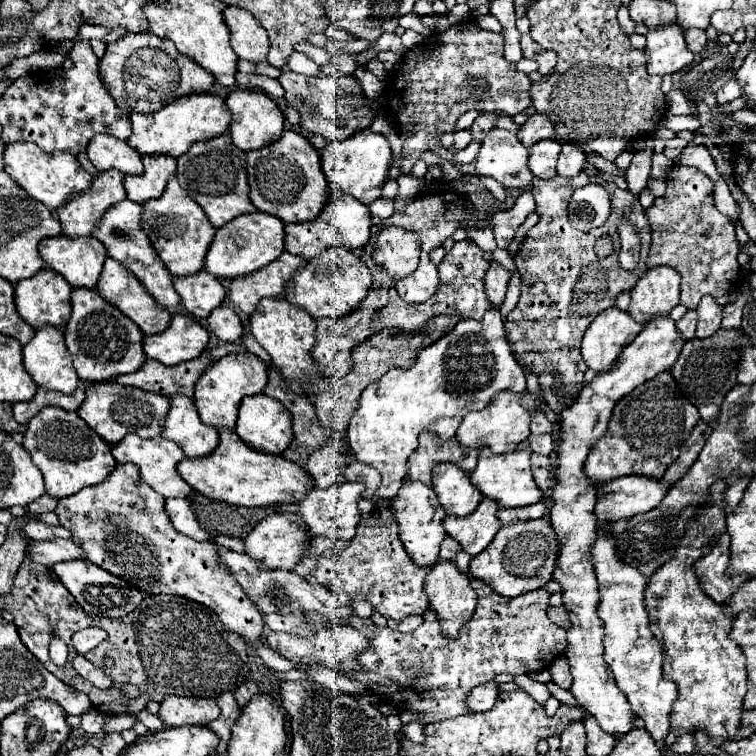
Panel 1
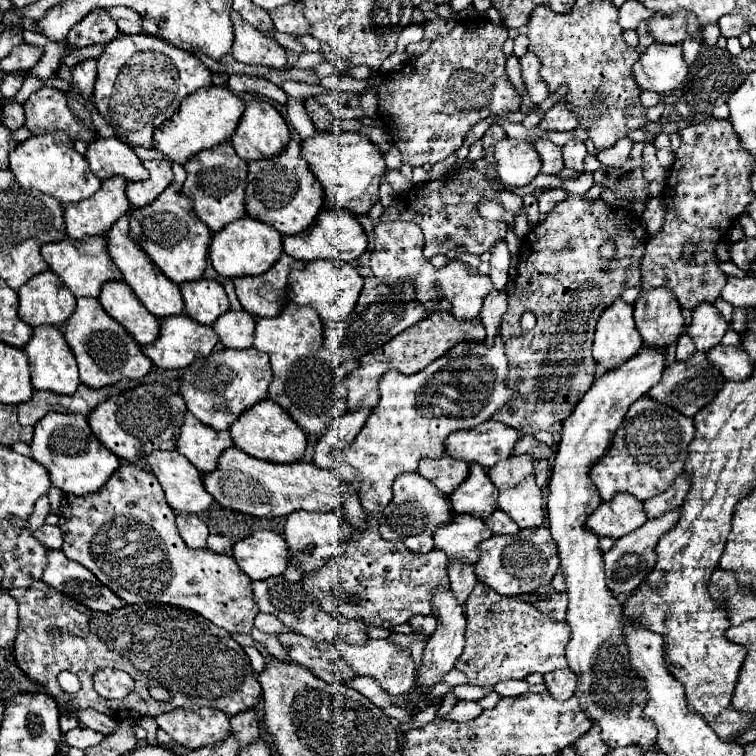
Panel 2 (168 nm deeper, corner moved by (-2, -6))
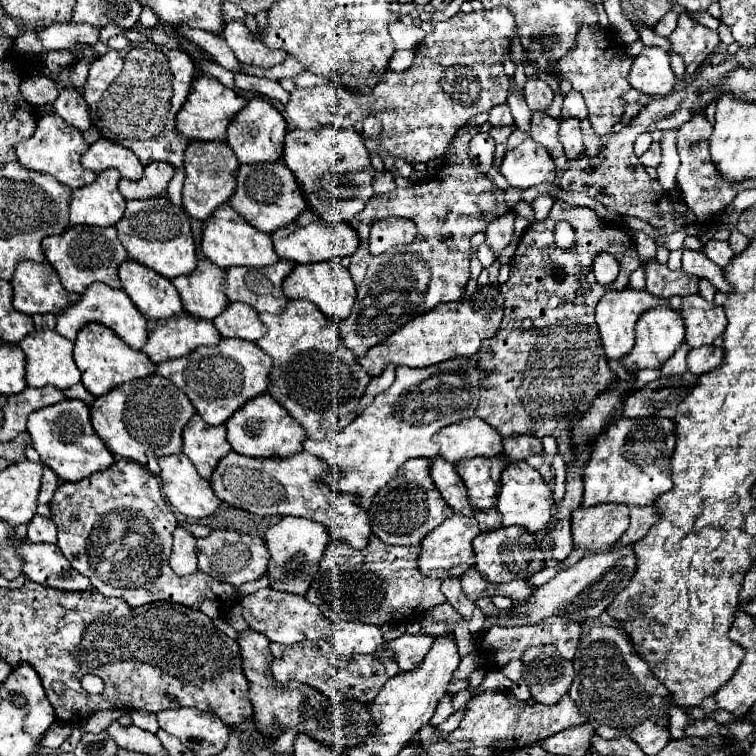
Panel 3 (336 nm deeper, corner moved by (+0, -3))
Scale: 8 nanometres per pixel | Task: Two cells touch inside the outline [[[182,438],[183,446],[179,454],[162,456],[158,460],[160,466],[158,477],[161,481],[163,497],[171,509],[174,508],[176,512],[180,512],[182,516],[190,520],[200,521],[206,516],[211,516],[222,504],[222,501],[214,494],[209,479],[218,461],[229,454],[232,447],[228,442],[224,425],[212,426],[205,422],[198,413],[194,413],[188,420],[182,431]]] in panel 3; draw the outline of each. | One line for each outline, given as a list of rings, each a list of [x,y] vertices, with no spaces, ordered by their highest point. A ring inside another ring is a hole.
[[[194,413],[182,431],[185,454],[202,478],[209,480],[221,458],[231,452],[224,425],[212,426]]]
[[[183,452],[162,456],[162,458],[158,460],[158,464],[160,466],[158,477],[161,481],[163,497],[165,497],[171,509],[174,508],[174,510],[180,512],[182,516],[186,516],[186,518],[190,518],[190,520],[200,521],[200,519],[206,518],[206,516],[211,516],[222,504],[222,501],[214,494],[214,490],[212,490],[212,486],[210,486],[210,481],[202,478],[202,476],[198,474],[192,462],[190,462]]]

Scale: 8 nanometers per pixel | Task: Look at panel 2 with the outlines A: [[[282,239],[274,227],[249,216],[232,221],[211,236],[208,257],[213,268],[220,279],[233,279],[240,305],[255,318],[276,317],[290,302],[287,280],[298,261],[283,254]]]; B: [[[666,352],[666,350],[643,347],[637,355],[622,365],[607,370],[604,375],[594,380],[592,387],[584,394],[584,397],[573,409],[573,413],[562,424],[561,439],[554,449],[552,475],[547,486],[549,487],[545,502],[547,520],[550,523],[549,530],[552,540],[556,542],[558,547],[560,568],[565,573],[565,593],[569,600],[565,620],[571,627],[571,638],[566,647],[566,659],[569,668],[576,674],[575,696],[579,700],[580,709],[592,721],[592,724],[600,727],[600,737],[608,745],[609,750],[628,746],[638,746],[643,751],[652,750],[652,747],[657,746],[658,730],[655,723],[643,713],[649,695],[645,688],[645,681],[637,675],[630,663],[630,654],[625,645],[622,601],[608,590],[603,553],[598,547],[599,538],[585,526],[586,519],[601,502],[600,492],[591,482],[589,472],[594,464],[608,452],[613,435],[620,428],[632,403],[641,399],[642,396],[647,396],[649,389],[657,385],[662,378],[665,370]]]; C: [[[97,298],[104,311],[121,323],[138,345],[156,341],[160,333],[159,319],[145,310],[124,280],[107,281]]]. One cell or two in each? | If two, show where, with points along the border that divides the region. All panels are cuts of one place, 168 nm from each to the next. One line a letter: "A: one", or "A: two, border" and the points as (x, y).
A: two, border (283, 254), (261, 273), (240, 275), (232, 278)
B: one
C: one

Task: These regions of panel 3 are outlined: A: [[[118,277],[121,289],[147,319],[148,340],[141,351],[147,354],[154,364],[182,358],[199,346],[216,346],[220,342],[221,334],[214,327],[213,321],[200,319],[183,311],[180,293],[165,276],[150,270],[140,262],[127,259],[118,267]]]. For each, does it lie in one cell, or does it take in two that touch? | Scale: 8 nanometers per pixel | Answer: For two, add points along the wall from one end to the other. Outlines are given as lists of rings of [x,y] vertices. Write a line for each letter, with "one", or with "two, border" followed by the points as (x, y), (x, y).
A: two, border (182, 311), (165, 318), (147, 319)

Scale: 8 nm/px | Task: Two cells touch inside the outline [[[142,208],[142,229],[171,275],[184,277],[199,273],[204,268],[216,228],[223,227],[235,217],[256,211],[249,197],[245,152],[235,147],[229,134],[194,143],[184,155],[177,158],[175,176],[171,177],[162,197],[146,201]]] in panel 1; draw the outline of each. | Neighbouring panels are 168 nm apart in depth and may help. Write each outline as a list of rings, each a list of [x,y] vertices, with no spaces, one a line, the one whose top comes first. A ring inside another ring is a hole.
[[[229,134],[191,145],[184,155],[177,158],[175,176],[183,192],[202,207],[214,228],[223,227],[235,217],[256,211],[249,197],[245,152],[235,147]]]
[[[172,176],[162,197],[150,199],[142,204],[142,229],[148,235],[155,253],[158,253],[172,276],[187,276],[199,273],[204,268],[208,248],[216,233],[202,207],[190,200],[178,184],[177,176]]]

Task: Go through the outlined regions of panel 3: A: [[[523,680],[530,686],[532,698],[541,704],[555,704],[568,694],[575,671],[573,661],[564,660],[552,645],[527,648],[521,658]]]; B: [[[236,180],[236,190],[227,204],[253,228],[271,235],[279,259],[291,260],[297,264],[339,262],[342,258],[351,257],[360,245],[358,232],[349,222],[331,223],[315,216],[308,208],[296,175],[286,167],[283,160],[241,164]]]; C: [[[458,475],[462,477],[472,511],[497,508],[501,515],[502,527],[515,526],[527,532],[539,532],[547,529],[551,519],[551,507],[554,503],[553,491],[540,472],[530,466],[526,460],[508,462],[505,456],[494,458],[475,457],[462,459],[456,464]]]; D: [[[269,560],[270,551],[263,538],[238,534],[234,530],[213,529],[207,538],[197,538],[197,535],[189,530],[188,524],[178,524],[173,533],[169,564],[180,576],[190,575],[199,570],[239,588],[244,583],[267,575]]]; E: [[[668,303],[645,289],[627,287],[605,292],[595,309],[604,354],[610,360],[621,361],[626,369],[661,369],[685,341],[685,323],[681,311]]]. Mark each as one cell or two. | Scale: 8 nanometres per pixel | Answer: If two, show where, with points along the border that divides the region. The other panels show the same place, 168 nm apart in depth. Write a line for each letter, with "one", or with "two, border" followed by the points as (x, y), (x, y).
A: one
B: two, border (307, 207), (294, 221), (276, 229), (271, 235)
C: two, border (508, 462), (503, 467), (499, 477), (495, 507)
D: two, border (197, 538), (196, 563), (198, 569)
E: two, border (667, 304), (650, 307), (637, 318), (634, 324), (633, 345), (621, 360)

